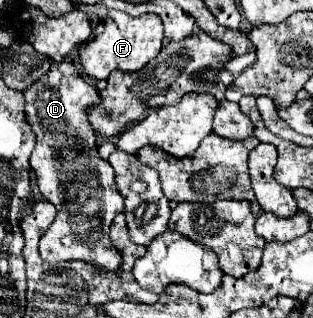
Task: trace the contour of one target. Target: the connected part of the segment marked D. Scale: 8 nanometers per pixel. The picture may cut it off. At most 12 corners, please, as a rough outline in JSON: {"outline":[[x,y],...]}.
{"outline":[[71,63],[25,91],[31,169],[57,209],[49,263],[115,271],[123,213],[87,109],[99,93]]}

